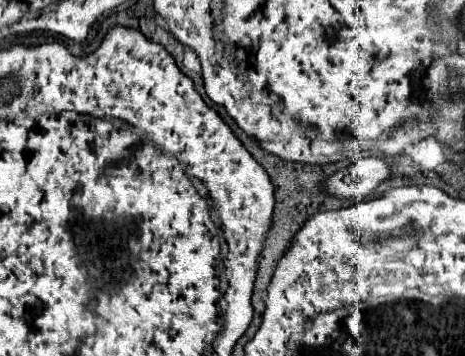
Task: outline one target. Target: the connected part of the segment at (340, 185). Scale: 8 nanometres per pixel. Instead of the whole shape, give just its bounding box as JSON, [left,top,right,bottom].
[327,157,391,201]

